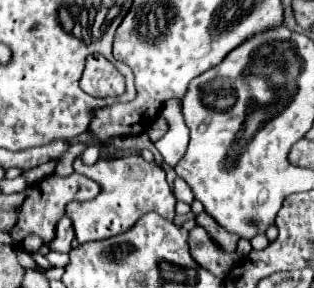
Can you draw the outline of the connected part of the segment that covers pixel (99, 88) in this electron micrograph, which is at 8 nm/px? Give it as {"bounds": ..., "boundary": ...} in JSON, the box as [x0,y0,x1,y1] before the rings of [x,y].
{"bounds":[79,53,125,97],"boundary":[[[99,53],[87,57],[79,85],[85,93],[93,97],[117,97],[125,91],[123,75]]]}

